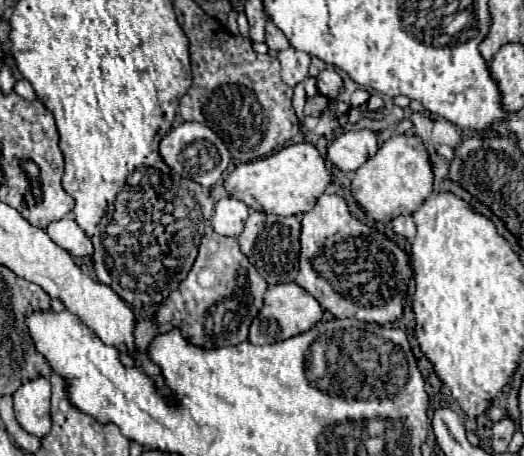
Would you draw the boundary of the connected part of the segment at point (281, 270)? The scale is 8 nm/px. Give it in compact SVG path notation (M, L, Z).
M251 210L245 228L237 236L237 240L241 252L257 268L257 272L273 286L273 284L295 282L299 272L299 250L301 250L299 234L301 234L301 222L297 216L275 216Z

